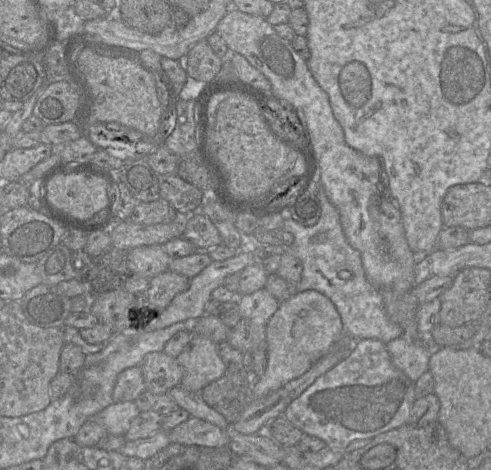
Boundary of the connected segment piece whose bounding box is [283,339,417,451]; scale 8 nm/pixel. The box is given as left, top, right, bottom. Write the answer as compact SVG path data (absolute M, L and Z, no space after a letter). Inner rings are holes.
M363 339L357 340L348 356L294 399L283 416L306 435L323 440L327 448L344 451L355 440L372 440L407 424L416 399L415 382L393 364L386 344Z

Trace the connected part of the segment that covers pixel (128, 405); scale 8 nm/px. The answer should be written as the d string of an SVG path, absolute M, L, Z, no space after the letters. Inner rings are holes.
M133 401L113 402L96 414L95 420L106 429L107 434L124 436L139 413Z

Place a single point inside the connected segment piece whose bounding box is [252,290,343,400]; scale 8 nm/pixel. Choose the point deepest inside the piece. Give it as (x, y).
(305, 327)

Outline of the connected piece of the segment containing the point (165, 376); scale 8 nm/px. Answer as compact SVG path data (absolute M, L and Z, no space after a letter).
M163 351L146 354L139 366L145 390L157 396L179 386L183 377L183 369L176 358L168 356Z

